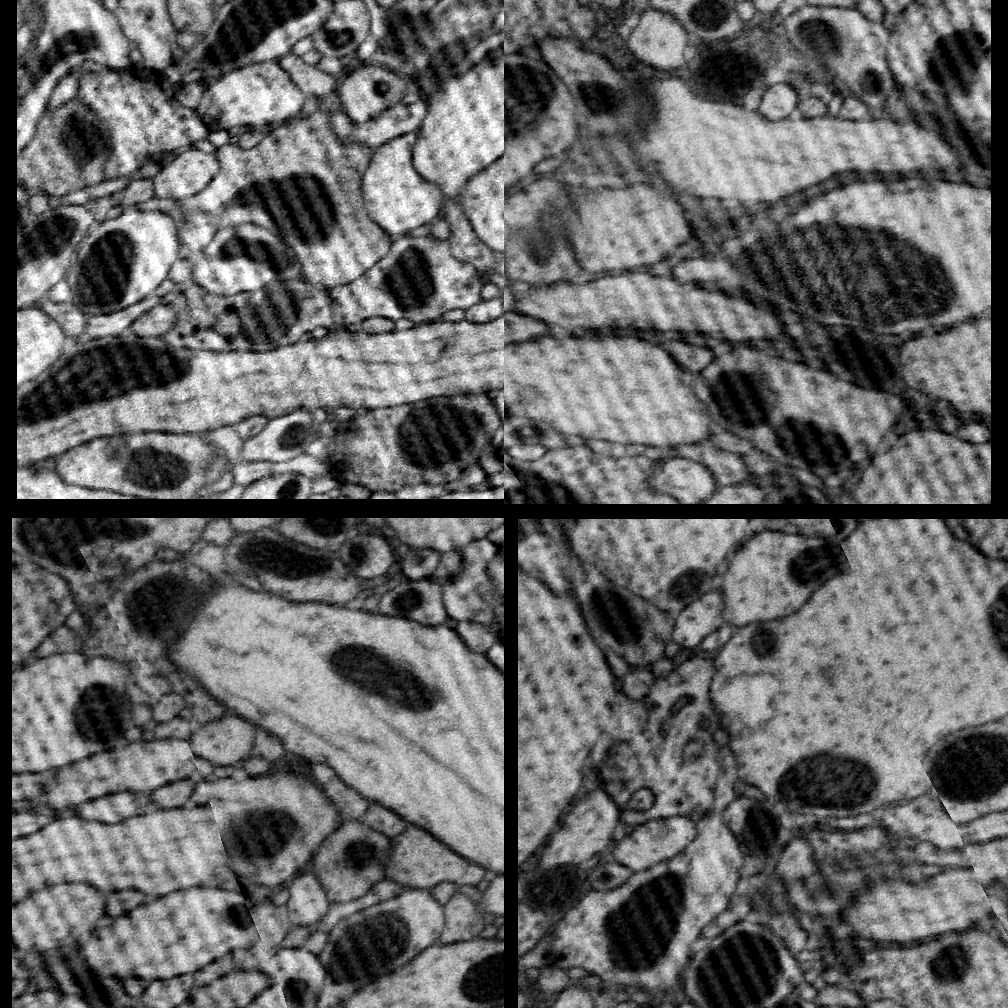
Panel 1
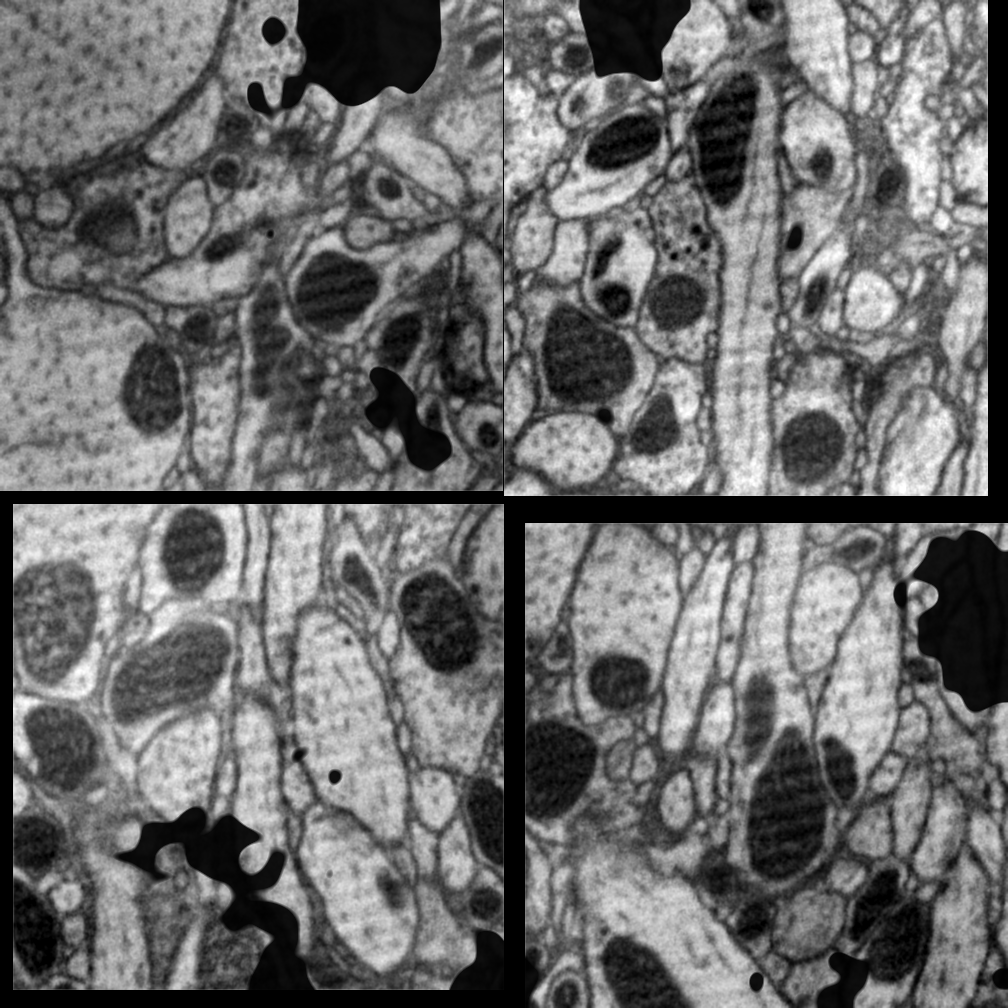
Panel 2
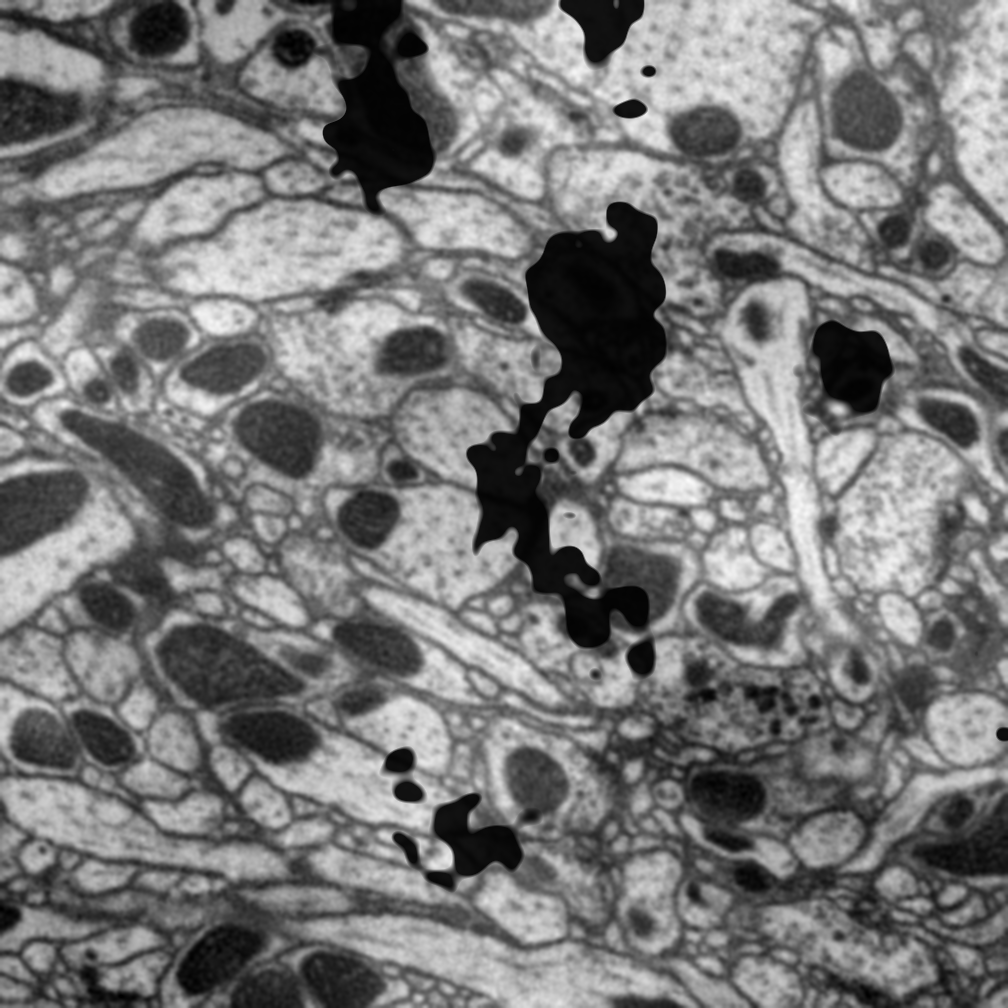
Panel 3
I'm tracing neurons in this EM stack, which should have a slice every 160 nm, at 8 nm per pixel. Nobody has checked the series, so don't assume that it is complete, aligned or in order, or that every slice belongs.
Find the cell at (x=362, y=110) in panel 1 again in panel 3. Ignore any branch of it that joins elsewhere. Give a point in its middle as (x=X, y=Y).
(x=590, y=451)

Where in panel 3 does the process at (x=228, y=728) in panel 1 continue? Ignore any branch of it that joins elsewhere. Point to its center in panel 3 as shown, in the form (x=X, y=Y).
(x=242, y=552)

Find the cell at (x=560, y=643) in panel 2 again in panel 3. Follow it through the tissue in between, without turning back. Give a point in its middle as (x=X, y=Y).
(x=395, y=468)

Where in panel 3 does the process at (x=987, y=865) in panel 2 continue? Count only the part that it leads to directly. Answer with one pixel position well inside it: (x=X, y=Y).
(x=90, y=875)

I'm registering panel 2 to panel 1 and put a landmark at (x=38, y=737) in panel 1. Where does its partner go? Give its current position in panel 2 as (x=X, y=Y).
(x=644, y=615)

